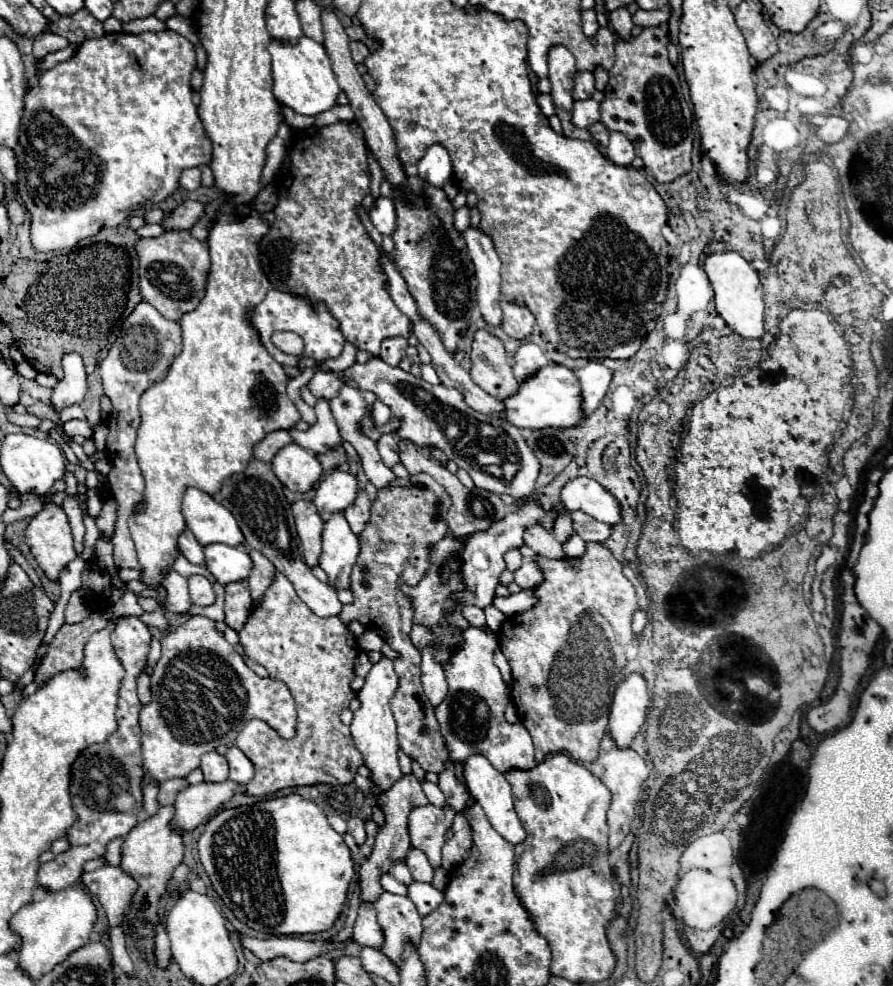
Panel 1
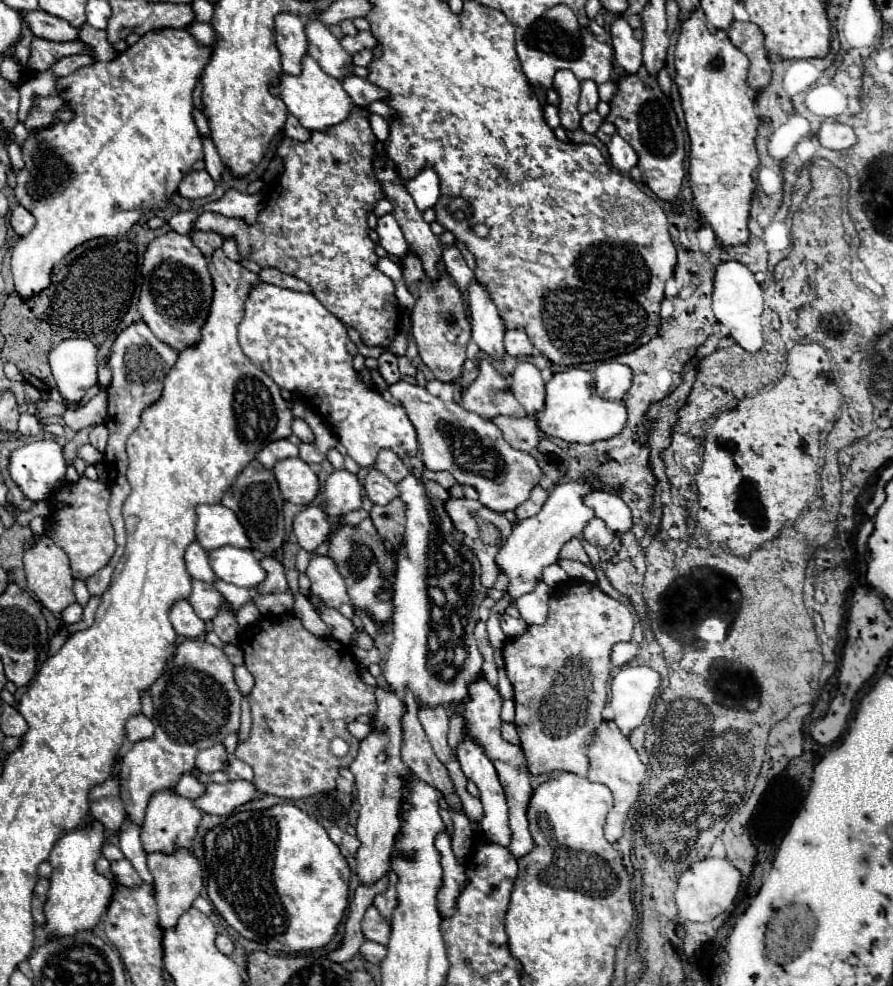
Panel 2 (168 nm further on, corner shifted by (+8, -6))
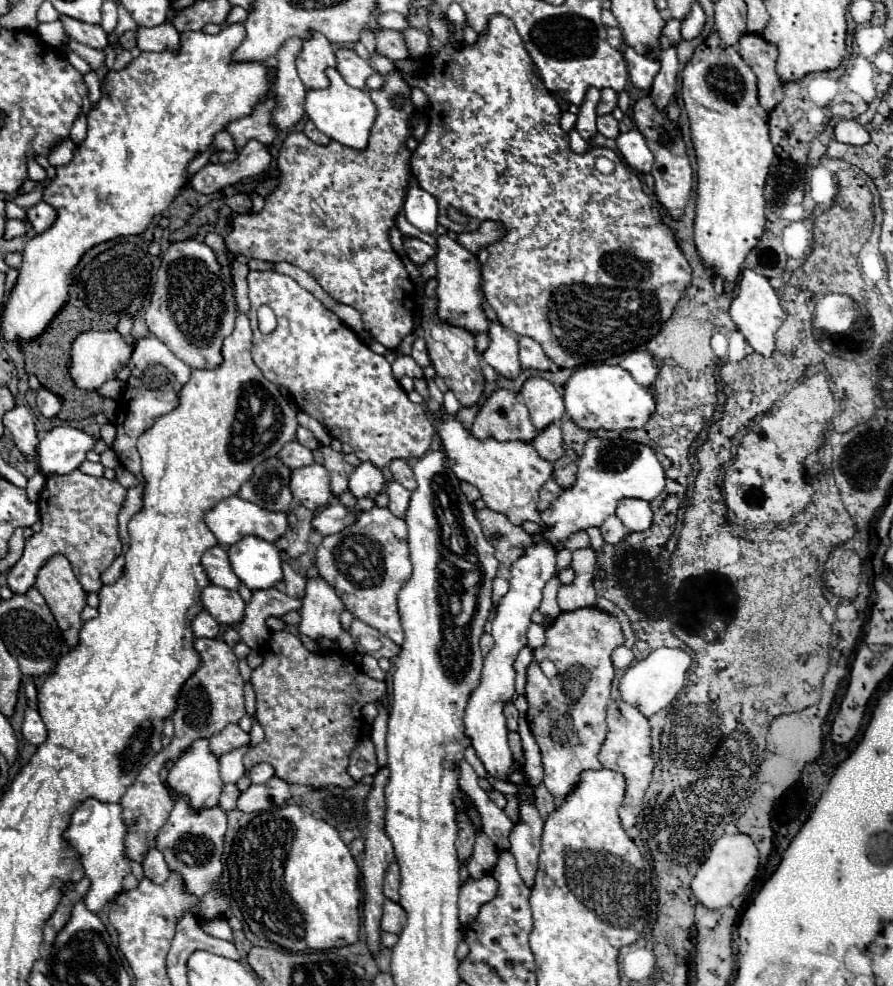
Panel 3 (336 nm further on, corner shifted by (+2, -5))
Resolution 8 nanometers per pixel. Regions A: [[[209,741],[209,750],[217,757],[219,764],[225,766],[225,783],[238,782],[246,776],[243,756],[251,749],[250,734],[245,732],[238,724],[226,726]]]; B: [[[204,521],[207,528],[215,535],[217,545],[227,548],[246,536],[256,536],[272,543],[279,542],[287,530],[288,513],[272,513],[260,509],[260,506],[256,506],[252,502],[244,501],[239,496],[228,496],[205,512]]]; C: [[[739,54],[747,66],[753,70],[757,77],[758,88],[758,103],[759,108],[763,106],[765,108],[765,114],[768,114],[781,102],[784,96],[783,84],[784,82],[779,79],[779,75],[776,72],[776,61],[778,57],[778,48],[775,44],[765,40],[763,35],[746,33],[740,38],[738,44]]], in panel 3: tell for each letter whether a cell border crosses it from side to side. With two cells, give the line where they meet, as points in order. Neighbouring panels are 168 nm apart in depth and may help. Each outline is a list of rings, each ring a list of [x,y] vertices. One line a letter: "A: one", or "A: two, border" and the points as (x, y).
A: two, border (249, 743), (246, 742), (232, 749), (221, 758)
B: one
C: one

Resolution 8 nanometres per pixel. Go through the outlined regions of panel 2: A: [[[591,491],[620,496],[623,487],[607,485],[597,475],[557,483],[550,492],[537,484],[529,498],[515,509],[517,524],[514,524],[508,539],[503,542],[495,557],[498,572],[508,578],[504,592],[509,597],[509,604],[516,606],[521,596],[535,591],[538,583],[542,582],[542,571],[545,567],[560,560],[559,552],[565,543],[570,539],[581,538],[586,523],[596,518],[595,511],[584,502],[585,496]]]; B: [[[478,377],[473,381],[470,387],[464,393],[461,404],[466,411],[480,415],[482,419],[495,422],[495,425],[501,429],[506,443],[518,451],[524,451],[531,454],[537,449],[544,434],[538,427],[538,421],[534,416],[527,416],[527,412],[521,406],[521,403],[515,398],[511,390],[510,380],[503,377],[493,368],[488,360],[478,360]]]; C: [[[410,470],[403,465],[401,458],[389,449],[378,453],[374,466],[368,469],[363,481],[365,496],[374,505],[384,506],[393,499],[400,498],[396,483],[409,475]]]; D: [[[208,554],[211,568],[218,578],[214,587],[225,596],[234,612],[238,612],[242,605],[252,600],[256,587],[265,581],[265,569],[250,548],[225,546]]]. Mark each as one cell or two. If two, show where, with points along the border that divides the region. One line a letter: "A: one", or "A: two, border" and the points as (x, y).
A: two, border (549, 492), (544, 503), (535, 514), (517, 522)
B: two, border (526, 416), (498, 415), (494, 421)
C: two, border (373, 468), (380, 470), (395, 483)
D: two, border (218, 580), (222, 579), (252, 591)

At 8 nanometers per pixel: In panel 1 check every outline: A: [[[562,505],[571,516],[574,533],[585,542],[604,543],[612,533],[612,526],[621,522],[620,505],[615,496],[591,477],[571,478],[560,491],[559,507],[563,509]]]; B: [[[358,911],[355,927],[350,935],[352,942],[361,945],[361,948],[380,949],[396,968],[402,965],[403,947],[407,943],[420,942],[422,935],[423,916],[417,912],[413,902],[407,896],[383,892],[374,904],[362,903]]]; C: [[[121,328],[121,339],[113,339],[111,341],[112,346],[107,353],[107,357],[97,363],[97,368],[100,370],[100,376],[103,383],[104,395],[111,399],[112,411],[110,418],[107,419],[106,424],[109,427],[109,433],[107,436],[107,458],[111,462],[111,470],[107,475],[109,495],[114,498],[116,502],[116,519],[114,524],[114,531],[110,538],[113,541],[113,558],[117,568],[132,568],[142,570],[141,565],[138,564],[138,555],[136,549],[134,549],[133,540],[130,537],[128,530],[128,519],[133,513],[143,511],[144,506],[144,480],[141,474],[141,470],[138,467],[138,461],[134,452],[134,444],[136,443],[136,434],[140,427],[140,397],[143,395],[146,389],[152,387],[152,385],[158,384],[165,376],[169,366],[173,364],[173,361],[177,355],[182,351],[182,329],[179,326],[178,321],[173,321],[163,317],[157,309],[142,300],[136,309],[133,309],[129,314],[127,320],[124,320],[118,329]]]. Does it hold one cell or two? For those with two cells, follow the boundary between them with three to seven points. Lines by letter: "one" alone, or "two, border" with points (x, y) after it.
A: two, border (568, 513), (575, 509), (582, 510), (611, 526)
B: two, border (374, 904), (376, 923), (383, 935), (383, 942), (380, 948)
C: one

